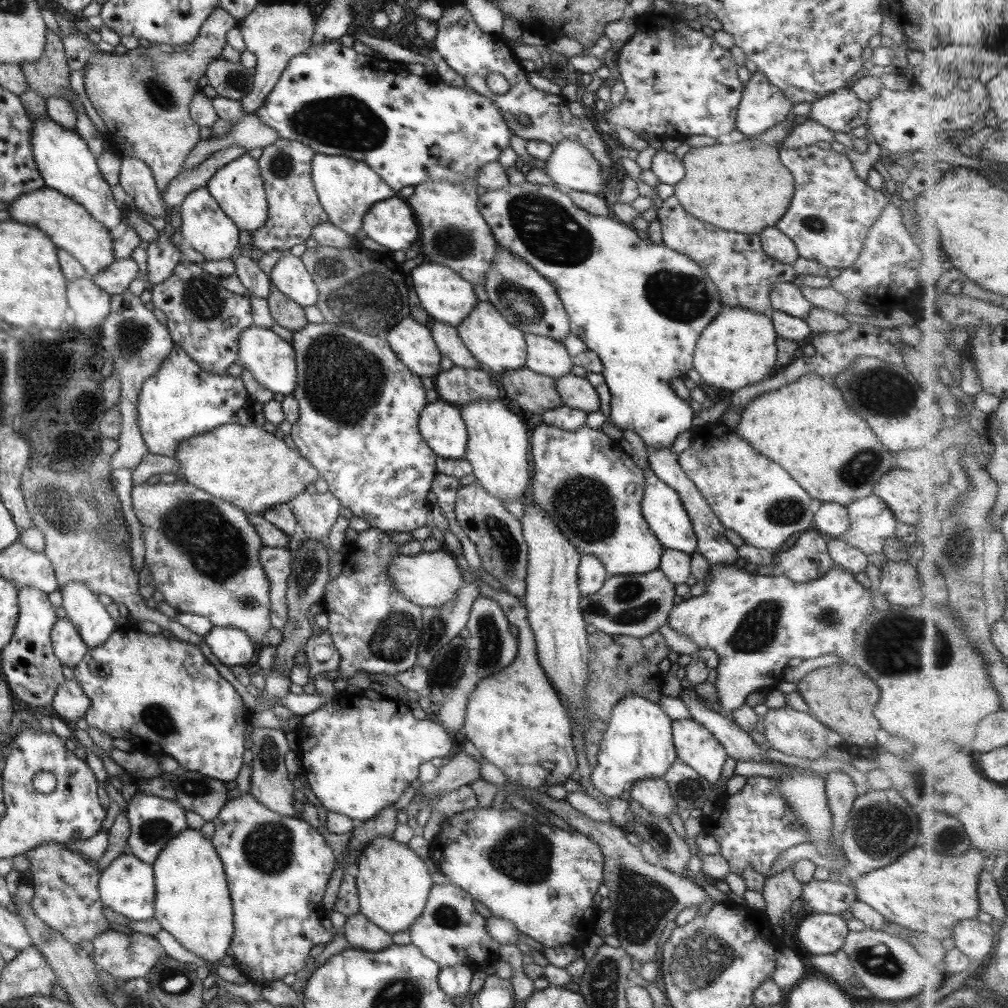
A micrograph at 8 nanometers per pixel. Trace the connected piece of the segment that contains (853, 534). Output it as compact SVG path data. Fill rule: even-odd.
M874 493L852 501L847 509L850 529L840 540L866 556L882 553L886 540L904 533L888 505Z

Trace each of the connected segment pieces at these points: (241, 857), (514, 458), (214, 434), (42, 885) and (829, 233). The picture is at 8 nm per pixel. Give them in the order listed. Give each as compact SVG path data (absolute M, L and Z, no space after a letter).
M249 792L242 794L239 798L231 799L224 808L219 812L219 815L213 820L215 824L215 833L211 836L212 844L215 846L216 852L219 854L220 860L223 862L225 873L228 881L229 893L233 904L233 937L230 947L232 948L233 959L235 960L235 968L239 970L248 980L258 986L263 986L265 982L281 980L286 974L297 974L305 967L305 962L309 958L310 951L314 946L319 944L328 944L329 940L335 935L334 932L325 929L320 921L328 912L322 905L322 896L326 890L326 884L334 872L334 863L336 856L332 848L326 843L325 836L322 836L318 828L312 827L302 818L294 818L293 816L282 816L276 814L266 806L260 804L254 799Z
M481 398L459 408L468 431L464 458L471 464L476 482L501 501L523 499L532 478L530 458L526 457L530 440L524 420L510 412L500 400Z
M250 424L220 425L210 432L189 438L182 442L175 452L175 459L179 462L180 477L213 497L237 506L246 514L264 515L269 508L290 502L306 491L308 484L314 484L319 479L318 470L303 456L300 456L297 450L288 447L274 433Z
M55 842L41 844L32 851L26 851L25 855L30 860L30 882L34 888L34 896L29 903L44 924L57 930L68 942L78 945L112 929L100 898L101 873L86 858Z
M816 144L804 148L782 148L779 149L779 154L784 166L794 176L795 190L788 212L778 222L778 230L795 242L802 258L820 262L826 268L845 269L852 266L873 222L881 215L884 207L897 198L891 193L873 190L857 176L850 159L833 149L822 149Z

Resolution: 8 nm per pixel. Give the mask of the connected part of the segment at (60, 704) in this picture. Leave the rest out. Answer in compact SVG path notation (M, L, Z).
M68 679L58 687L50 706L53 708L54 715L73 726L80 718L85 718L90 699L76 679Z

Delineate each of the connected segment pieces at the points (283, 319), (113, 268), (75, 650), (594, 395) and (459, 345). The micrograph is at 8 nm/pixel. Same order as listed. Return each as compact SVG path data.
M270 280L270 292L267 296L269 310L276 323L290 332L296 332L308 325L304 307L282 294Z
M131 257L116 259L98 274L91 276L92 282L110 295L128 291L128 286L138 276L136 261Z
M66 617L58 619L53 626L51 641L56 658L62 665L71 669L84 659L89 650L76 627Z
M570 372L555 378L555 385L564 405L585 413L599 410L600 397L586 377Z
M437 321L430 322L429 325L433 339L442 356L448 356L454 365L462 368L481 368L478 360L464 346L463 340L459 337L457 327Z

